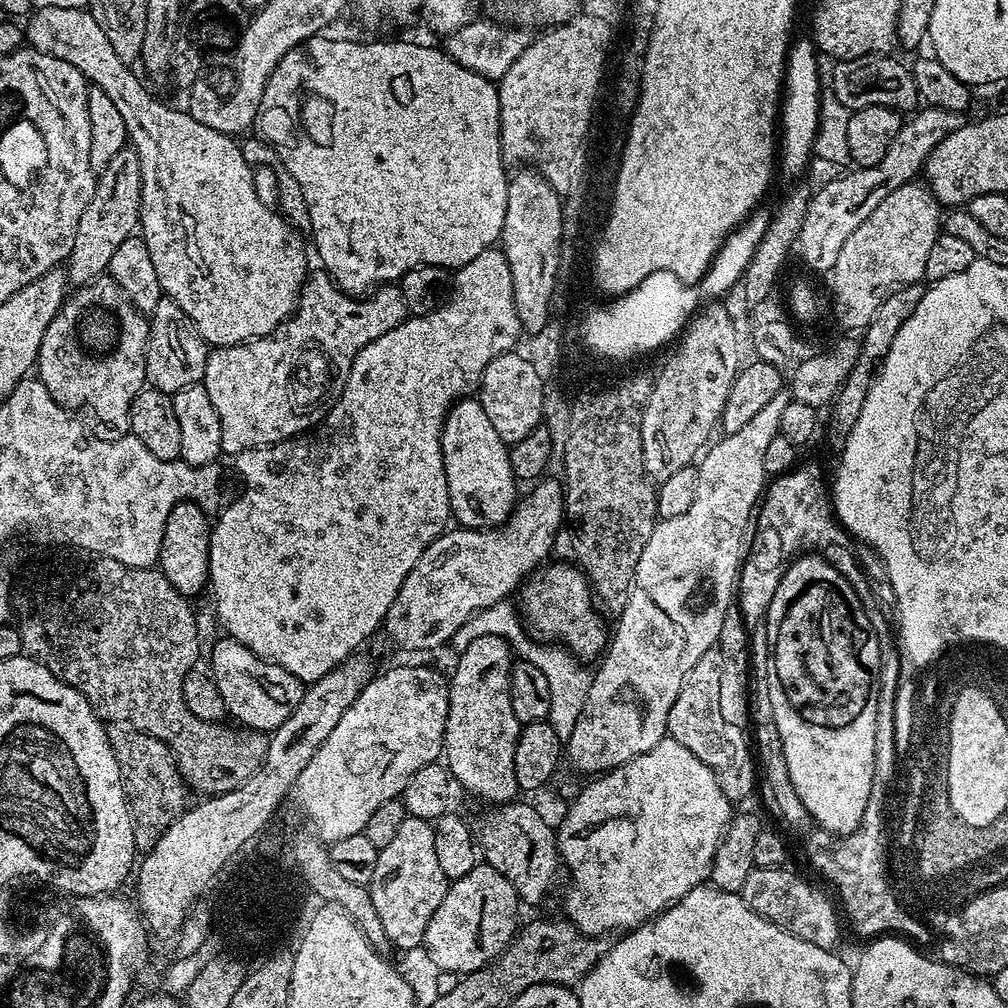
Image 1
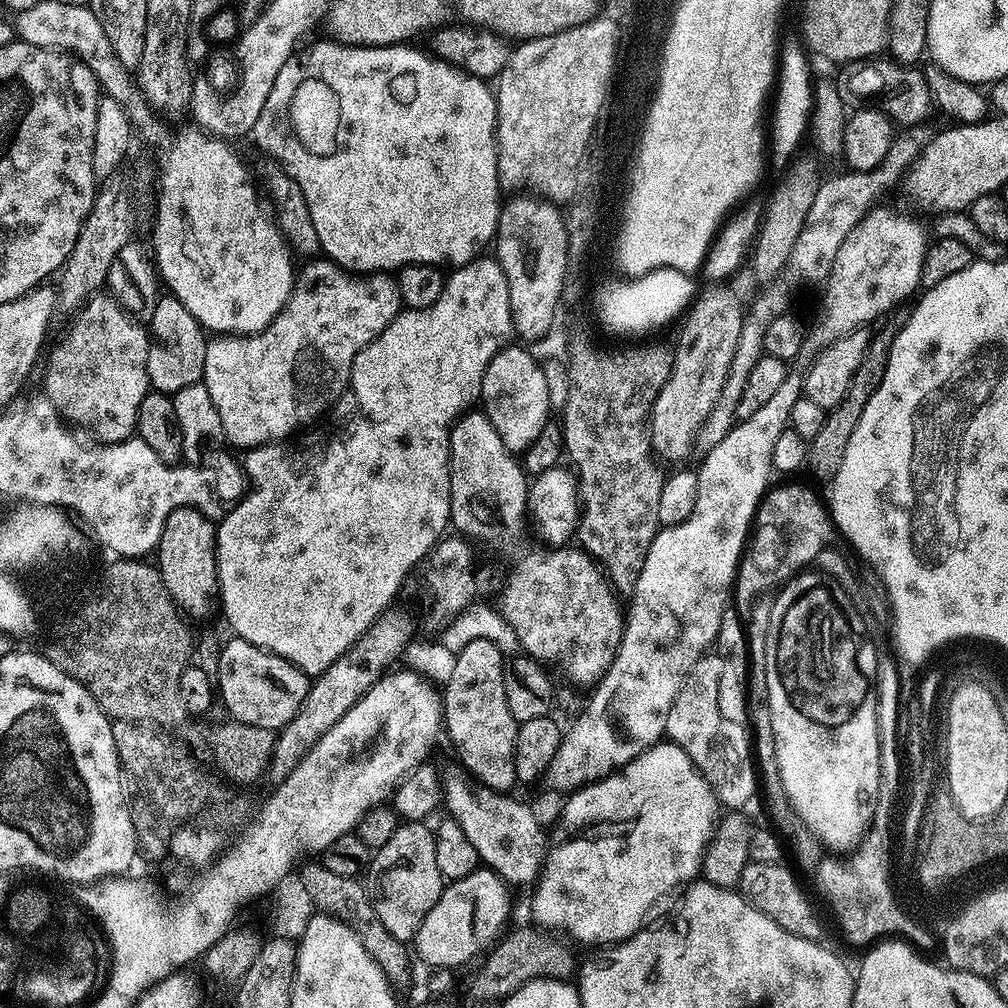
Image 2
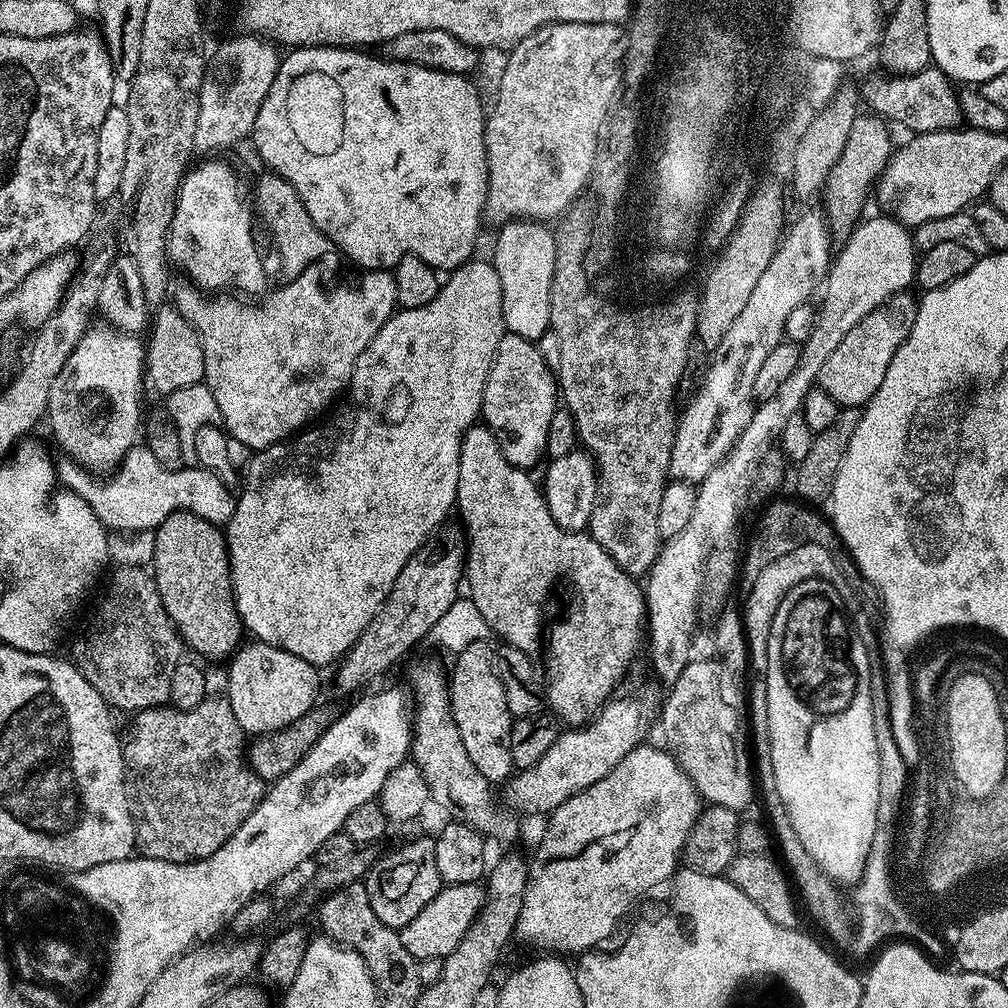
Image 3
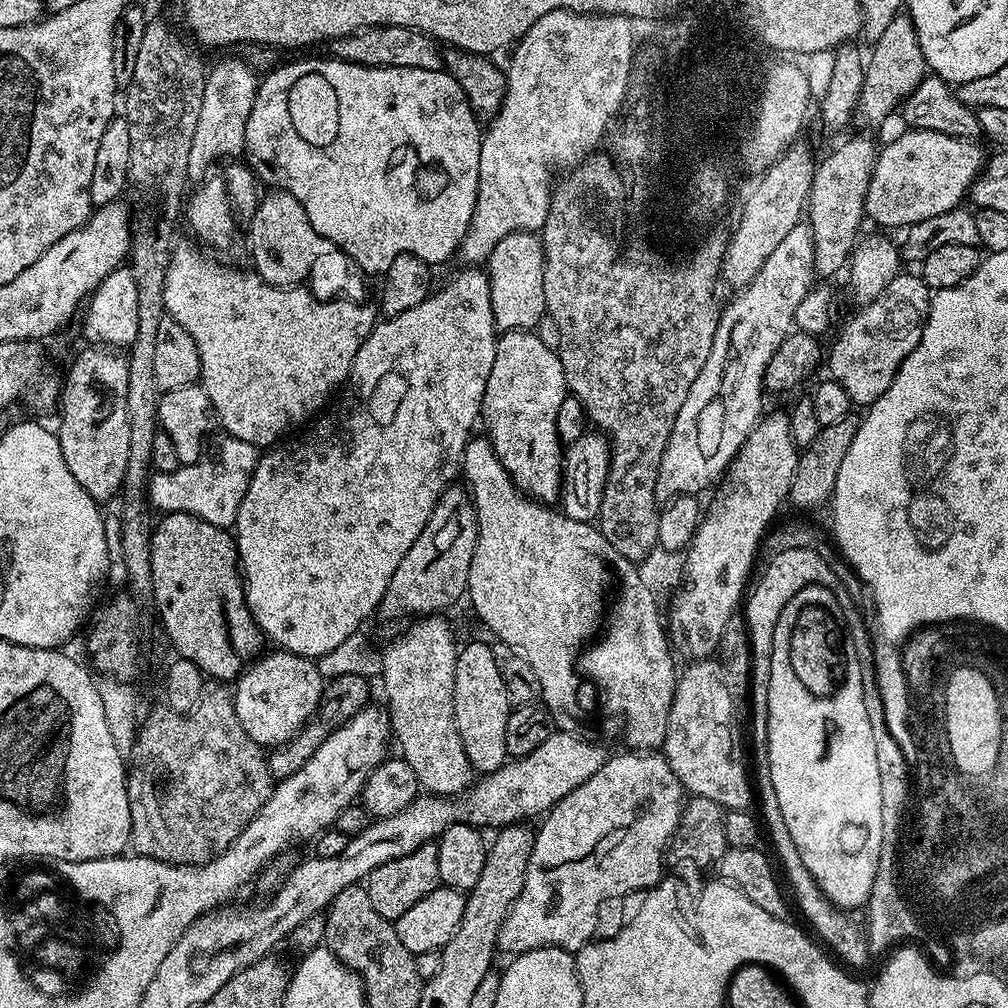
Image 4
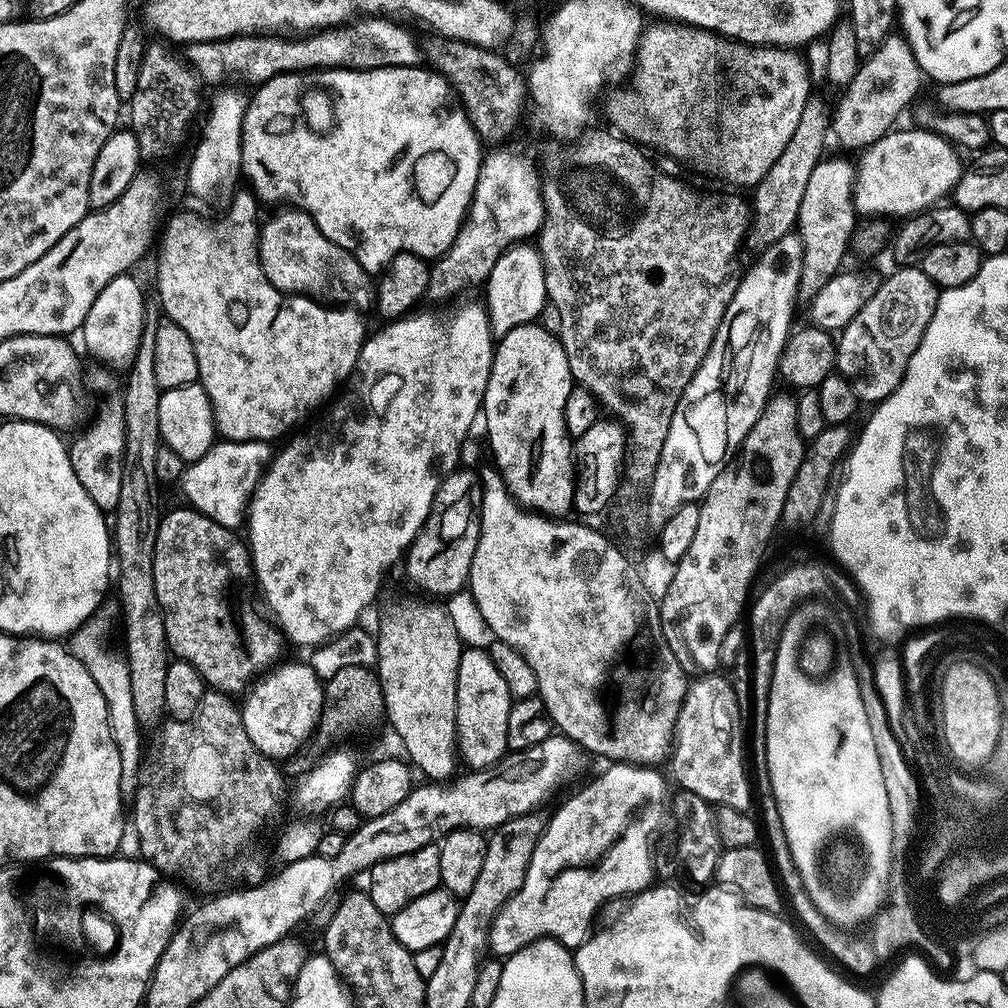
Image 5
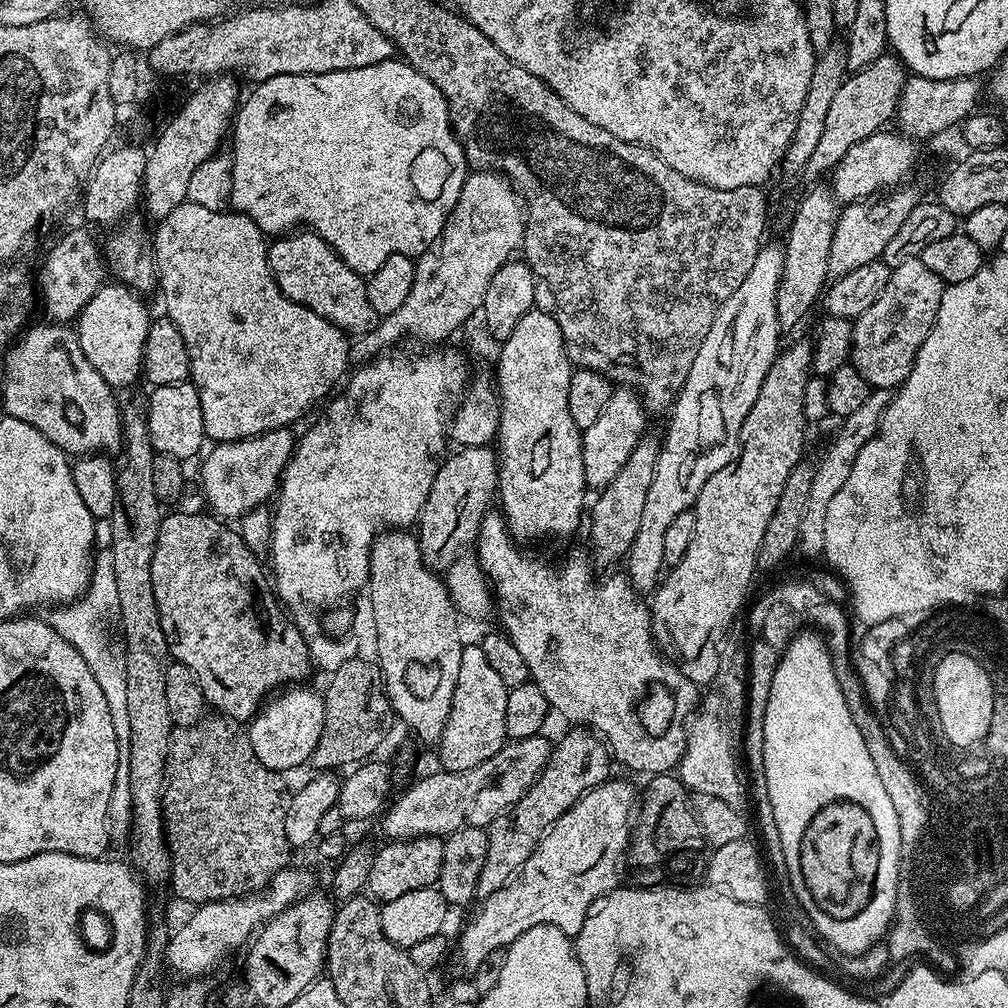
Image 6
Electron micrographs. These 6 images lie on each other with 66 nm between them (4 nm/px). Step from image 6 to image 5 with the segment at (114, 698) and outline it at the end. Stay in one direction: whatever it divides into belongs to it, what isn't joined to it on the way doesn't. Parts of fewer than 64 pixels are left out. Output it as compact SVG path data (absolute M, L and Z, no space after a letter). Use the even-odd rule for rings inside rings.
M106 598L101 607L96 610L81 627L69 637L68 648L74 656L78 658L86 670L89 670L90 676L97 683L102 691L102 696L106 699L108 710L108 721L111 726L111 733L114 736L114 742L118 747L119 757L121 759L121 776L128 780L128 784L137 784L142 782L140 772L140 762L142 760L142 729L137 722L137 715L134 712L134 700L131 697L130 670L127 657L120 651L114 651L113 646L108 642L112 636L112 630L118 620L112 614L120 612L120 603L117 599Z

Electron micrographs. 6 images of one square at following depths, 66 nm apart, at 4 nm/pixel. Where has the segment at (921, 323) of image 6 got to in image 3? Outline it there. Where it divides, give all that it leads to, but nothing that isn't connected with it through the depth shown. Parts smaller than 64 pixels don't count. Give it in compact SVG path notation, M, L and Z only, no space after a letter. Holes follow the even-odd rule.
M911 291L899 292L882 306L878 306L830 354L830 359L822 366L818 386L841 408L860 408L872 399L872 395L882 386L882 378L886 378L886 370L890 370L890 362L902 346L902 342L910 334L914 326L914 318L918 307L917 297Z

